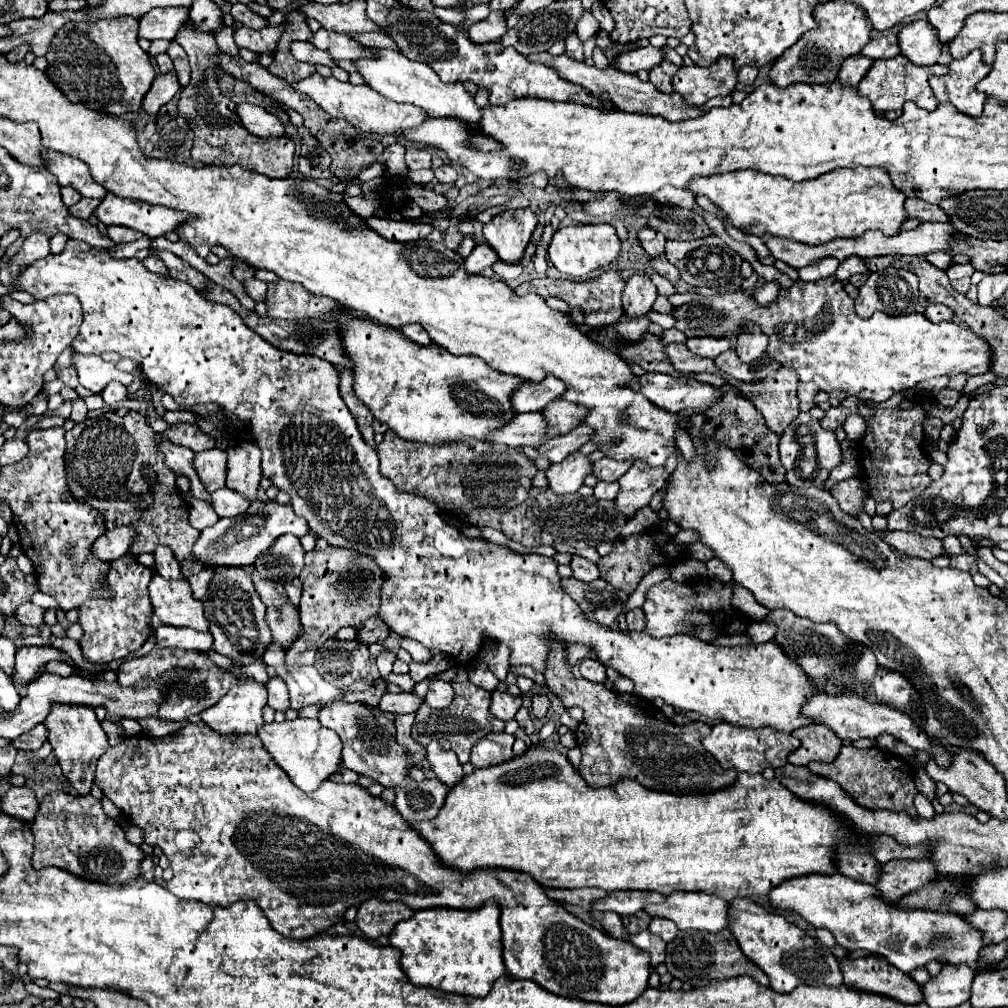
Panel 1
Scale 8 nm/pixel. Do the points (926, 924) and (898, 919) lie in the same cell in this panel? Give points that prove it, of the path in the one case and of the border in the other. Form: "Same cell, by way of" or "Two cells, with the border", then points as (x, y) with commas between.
Same cell, by way of (915, 927)

